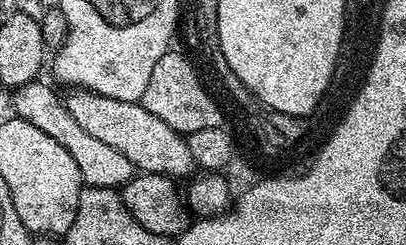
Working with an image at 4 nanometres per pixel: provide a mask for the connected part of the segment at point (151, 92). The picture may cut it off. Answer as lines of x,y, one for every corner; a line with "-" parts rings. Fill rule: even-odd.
171,50
158,59
156,66
152,66
152,78
148,78
148,90
144,90
140,103
175,132
189,134
196,130
223,127
224,112
221,107
216,110
202,110
202,96
211,95
211,89
202,84
197,70
190,65
189,58
181,56
177,50
-
200,112
214,112
214,114
200,116

